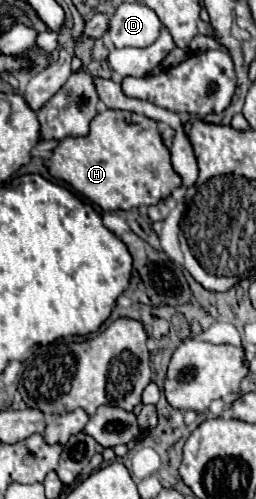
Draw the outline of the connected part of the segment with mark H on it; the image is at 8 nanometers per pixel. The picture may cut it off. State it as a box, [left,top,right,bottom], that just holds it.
[46,108,182,212]

